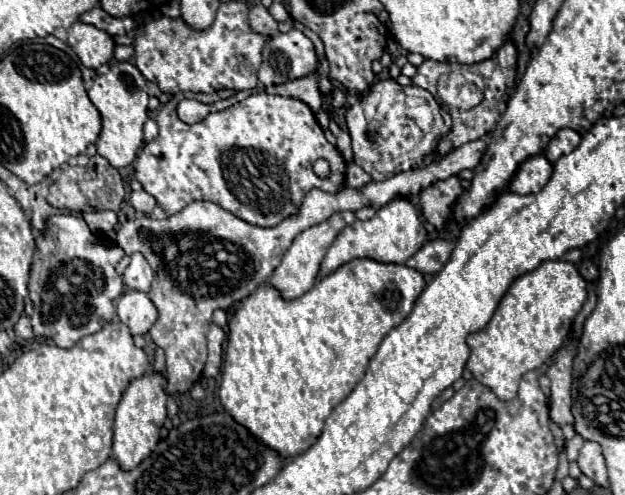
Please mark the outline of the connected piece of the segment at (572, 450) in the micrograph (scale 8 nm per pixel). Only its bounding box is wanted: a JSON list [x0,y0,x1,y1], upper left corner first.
[567,436,585,462]

